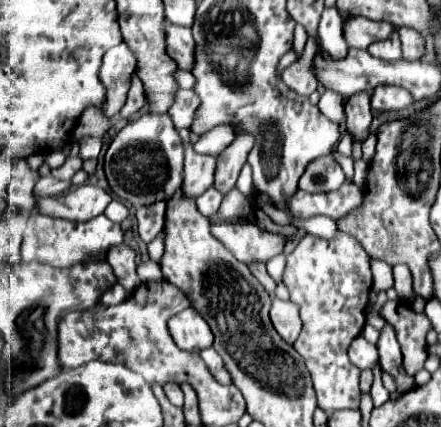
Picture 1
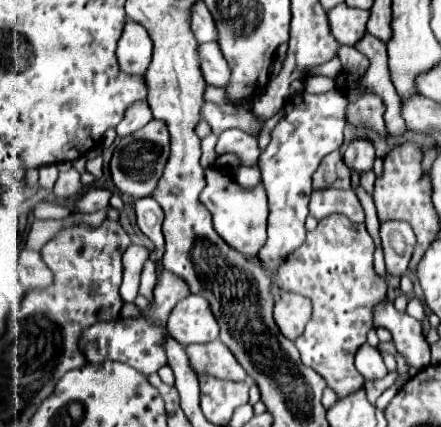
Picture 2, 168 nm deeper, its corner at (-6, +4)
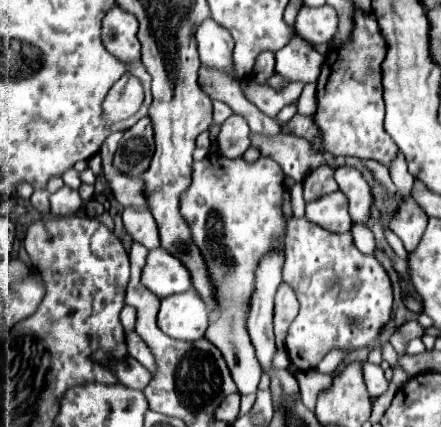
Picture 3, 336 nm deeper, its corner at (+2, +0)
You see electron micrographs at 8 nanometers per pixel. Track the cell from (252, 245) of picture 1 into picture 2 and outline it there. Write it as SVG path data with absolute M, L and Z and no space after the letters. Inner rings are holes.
M332 214L320 220L314 230L307 232L304 244L284 264L280 264L276 274L280 290L296 292L312 300L312 318L306 324L304 332L298 336L296 348L302 356L302 364L314 368L338 394L338 398L356 392L364 384L364 378L354 368L354 354L366 342L368 332L374 328L372 312L376 304L382 304L388 298L388 280L386 276L378 276L372 264L374 248L376 246L372 242L372 236L368 234L364 224L354 224L342 214Z

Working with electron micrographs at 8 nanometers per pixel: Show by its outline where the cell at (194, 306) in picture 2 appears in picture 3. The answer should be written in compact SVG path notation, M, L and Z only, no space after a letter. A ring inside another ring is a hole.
M194 290L168 296L160 304L158 326L164 334L176 340L200 340L208 330L206 304L200 300L200 296L196 296Z

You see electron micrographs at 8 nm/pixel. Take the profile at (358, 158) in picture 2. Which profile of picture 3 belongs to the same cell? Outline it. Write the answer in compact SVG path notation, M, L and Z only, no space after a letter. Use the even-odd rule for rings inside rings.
M342 166L336 168L336 182L340 190L348 196L350 200L350 216L352 222L356 224L366 224L370 218L370 188L368 182L364 180L362 172L352 168L352 166Z

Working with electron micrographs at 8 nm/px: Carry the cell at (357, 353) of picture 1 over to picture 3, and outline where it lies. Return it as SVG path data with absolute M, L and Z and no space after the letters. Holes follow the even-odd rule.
M368 360L362 362L362 376L364 376L364 382L366 382L366 388L372 396L380 396L386 392L388 388L388 380L384 378L384 370Z

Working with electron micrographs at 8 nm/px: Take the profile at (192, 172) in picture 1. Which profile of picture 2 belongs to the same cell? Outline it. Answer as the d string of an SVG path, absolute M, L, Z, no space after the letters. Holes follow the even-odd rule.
M226 130L222 132L222 136L218 138L218 144L216 144L216 154L228 154L232 153L238 156L242 164L252 166L258 156L260 156L260 146L258 146L258 140L244 132L244 130Z

